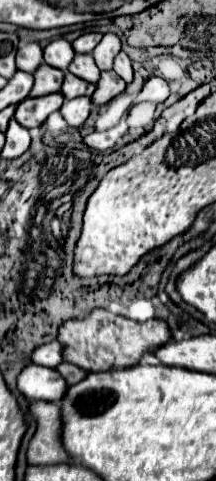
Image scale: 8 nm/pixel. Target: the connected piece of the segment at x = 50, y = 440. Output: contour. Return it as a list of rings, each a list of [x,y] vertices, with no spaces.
[[[37,401],[31,403],[31,413],[37,417],[37,431],[29,443],[27,461],[29,465],[57,465],[73,463],[71,455],[61,443],[61,413],[59,403]]]

